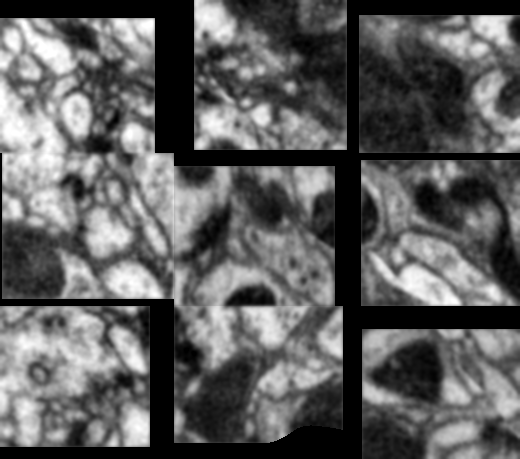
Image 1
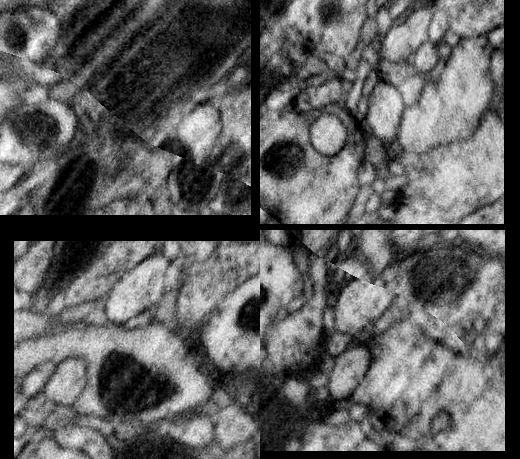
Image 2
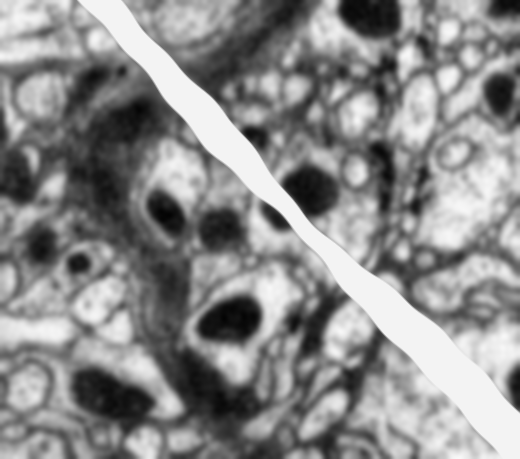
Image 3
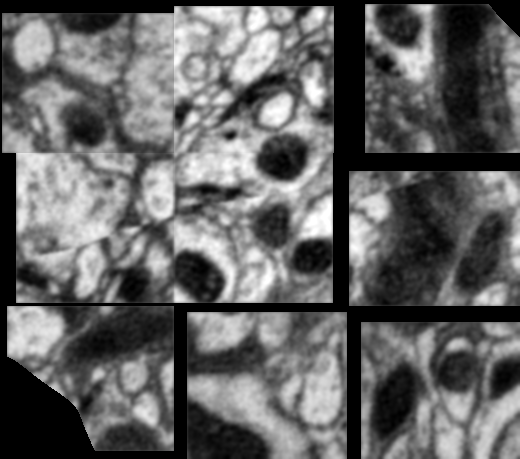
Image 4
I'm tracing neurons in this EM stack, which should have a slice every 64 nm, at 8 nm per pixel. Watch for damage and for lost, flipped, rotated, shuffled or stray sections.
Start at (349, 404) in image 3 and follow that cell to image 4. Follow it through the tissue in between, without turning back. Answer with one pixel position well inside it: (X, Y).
(90, 262)

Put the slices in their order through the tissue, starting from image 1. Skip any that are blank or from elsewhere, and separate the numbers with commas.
1, 2, 4, 3

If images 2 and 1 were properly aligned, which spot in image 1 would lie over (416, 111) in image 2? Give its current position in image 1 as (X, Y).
(45, 123)

